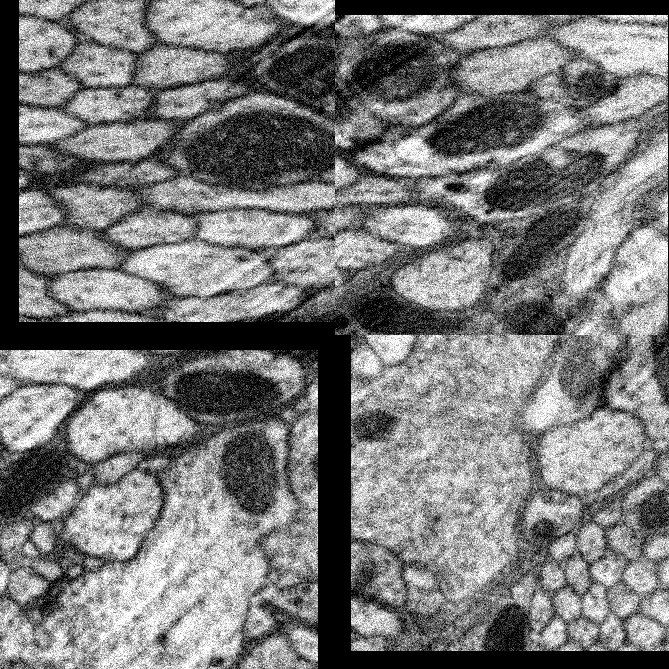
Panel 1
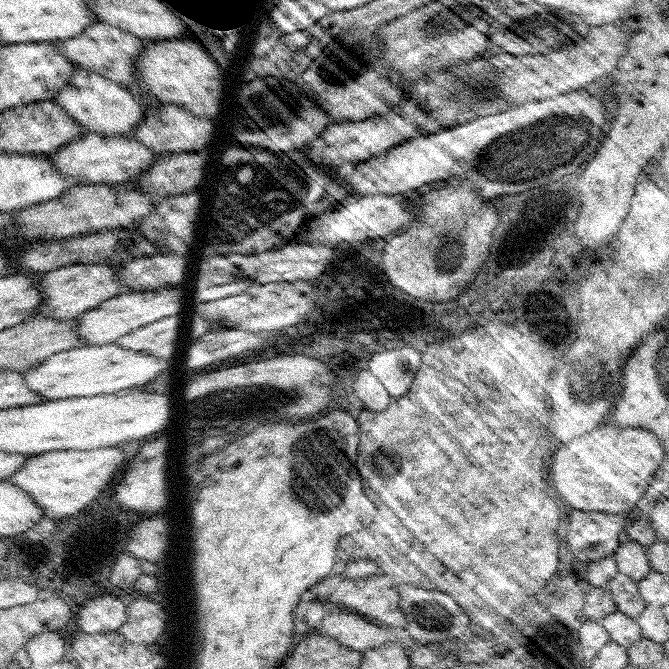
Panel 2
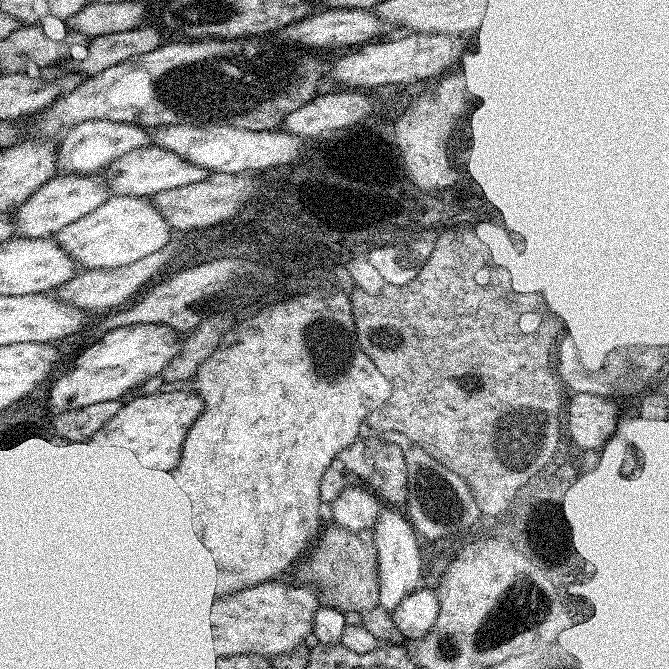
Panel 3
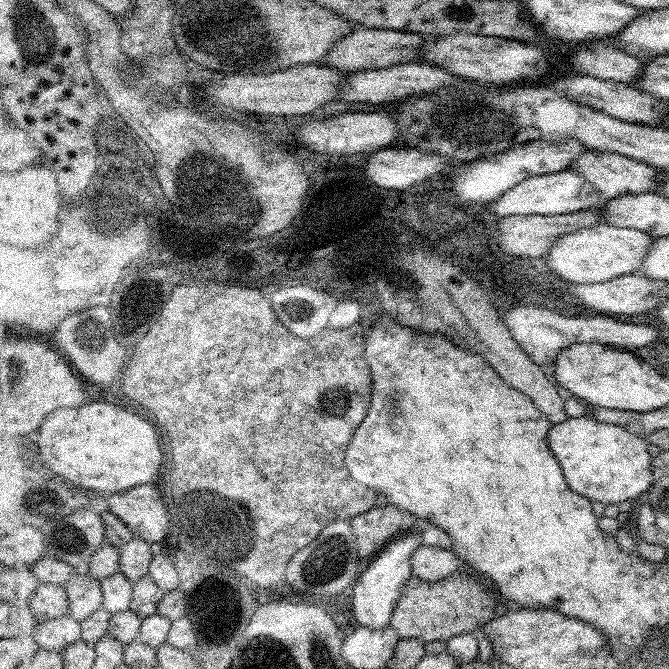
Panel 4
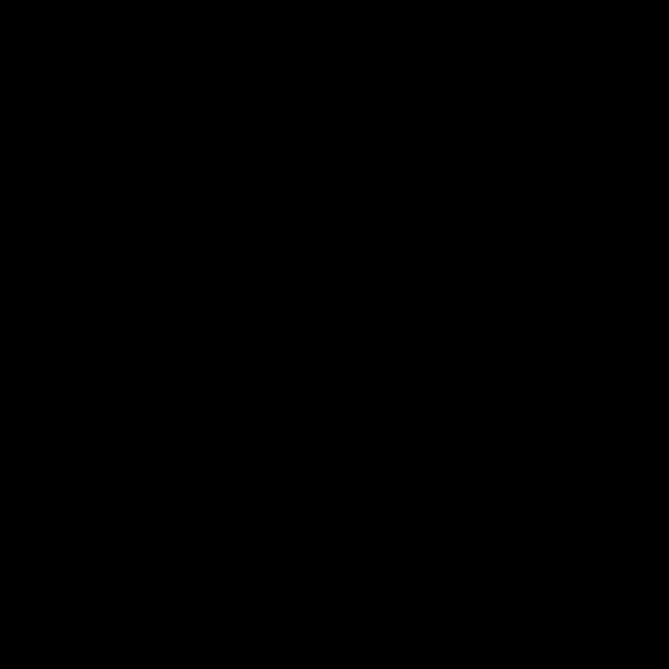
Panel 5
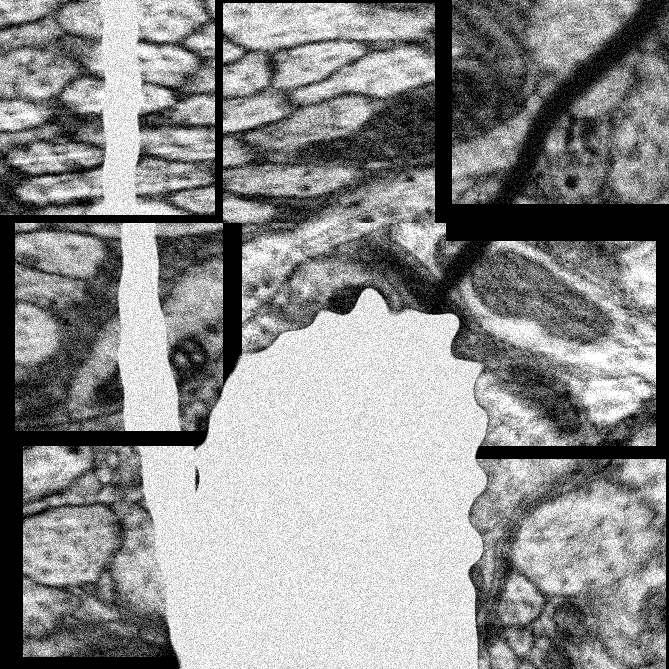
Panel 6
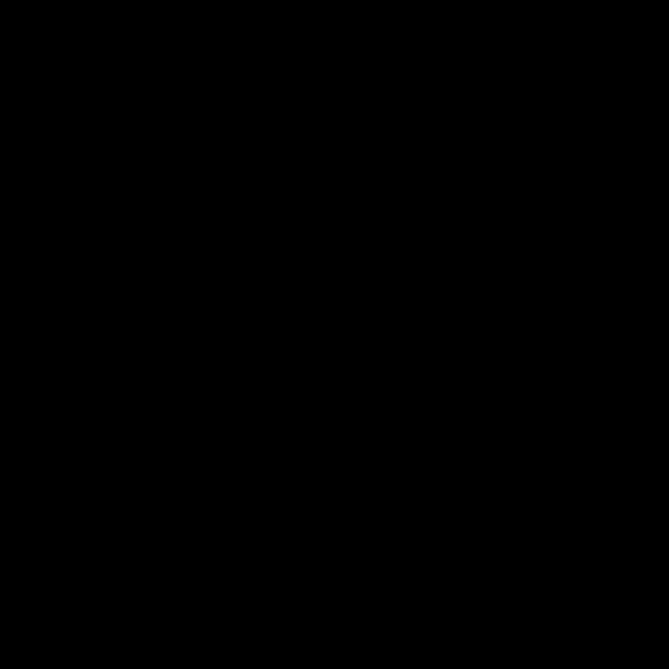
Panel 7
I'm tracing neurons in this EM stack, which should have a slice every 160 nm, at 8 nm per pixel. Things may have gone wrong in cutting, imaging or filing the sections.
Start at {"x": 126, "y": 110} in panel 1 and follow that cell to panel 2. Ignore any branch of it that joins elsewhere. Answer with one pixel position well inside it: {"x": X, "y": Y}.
{"x": 93, "y": 158}

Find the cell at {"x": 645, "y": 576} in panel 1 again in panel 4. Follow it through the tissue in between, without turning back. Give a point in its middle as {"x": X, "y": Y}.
{"x": 85, "y": 592}

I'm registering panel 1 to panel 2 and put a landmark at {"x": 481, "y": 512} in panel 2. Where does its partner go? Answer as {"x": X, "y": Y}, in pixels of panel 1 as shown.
{"x": 471, "y": 475}

